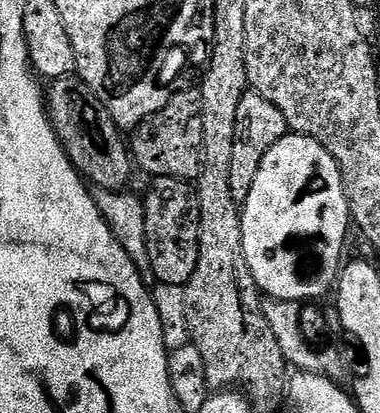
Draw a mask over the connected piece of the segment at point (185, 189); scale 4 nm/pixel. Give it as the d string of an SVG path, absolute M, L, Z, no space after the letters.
M157 177L143 195L146 262L157 283L187 286L198 268L200 255L200 196L191 181Z

